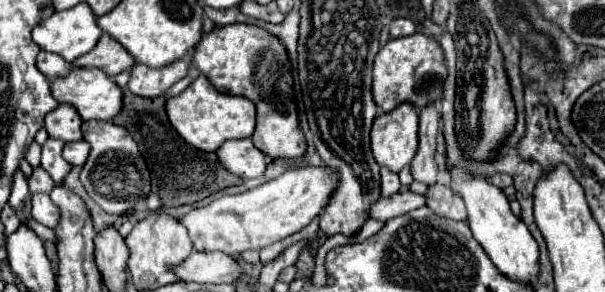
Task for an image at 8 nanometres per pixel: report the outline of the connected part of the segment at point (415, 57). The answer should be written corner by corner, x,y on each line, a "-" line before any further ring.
416,32
412,36
388,40
386,46
378,52
374,62
374,84
372,84
374,102
382,112
392,112
404,102
422,110
424,106
442,102
446,76
448,68
444,50
440,48
436,38

